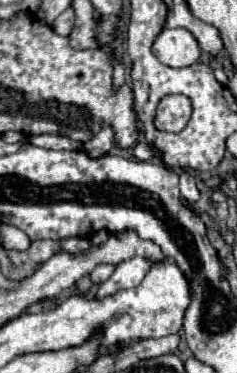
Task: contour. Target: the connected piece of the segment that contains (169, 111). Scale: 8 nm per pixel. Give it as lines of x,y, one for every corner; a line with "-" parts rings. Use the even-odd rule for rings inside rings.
183,96
163,98
163,102
159,102
155,126
159,130
179,132
187,124
189,116
191,116
191,102
189,102
189,98
183,98

